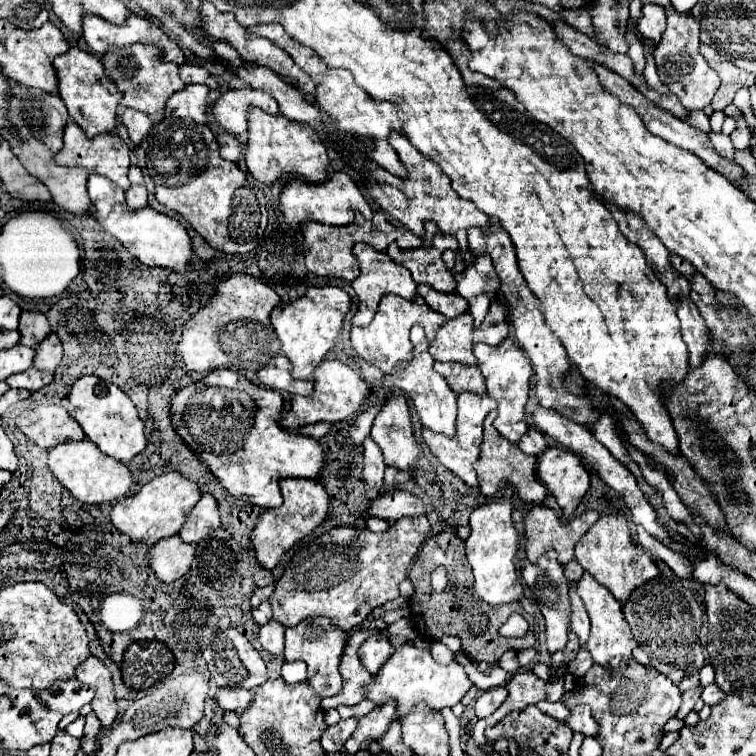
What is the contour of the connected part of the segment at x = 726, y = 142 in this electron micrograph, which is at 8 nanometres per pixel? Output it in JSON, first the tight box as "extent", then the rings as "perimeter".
{"extent":[706,131,736,161],"perimeter":[[[708,131],[706,135],[710,137],[710,143],[712,143],[712,147],[716,149],[718,155],[726,157],[728,161],[734,161],[736,149],[734,149],[734,145],[732,145],[732,141],[730,141],[728,135],[724,135],[722,131],[718,131],[718,133],[716,133],[716,131]]]}

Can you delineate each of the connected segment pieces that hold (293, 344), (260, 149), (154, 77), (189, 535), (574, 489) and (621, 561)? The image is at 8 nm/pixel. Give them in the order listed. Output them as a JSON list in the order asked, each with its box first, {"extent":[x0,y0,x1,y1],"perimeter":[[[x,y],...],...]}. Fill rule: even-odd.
[{"extent":[272,287,350,381],"perimeter":[[[310,287],[308,295],[280,305],[272,311],[272,325],[282,341],[282,353],[292,361],[294,377],[312,381],[314,369],[326,357],[326,353],[334,347],[336,335],[342,329],[344,317],[350,311],[350,295],[338,287]]]},{"extent":[246,109,330,183],"perimeter":[[[250,109],[246,165],[248,165],[248,171],[262,183],[274,183],[284,175],[308,179],[310,183],[320,183],[327,177],[330,159],[328,159],[326,147],[320,143],[320,137],[308,125],[296,123],[284,115],[274,117],[274,115],[262,113],[260,109]]]},{"extent":[102,45,184,113],"perimeter":[[[130,45],[126,49],[114,49],[110,57],[102,57],[106,73],[118,83],[118,89],[124,93],[122,107],[142,109],[144,113],[164,111],[166,101],[180,89],[184,89],[182,79],[178,77],[178,65],[158,61],[158,49],[152,45]]]},{"extent":[180,493,220,543],"perimeter":[[[204,493],[196,507],[190,511],[188,521],[184,523],[180,537],[186,543],[198,543],[210,537],[214,531],[220,529],[220,513],[218,503],[210,493]]]},{"extent":[536,449,590,515],"perimeter":[[[546,449],[538,455],[536,471],[538,479],[556,497],[562,513],[572,515],[590,487],[590,475],[580,457],[562,449]]]},{"extent":[576,513,658,605],"perimeter":[[[616,513],[600,517],[594,523],[594,527],[576,545],[576,559],[584,567],[584,571],[590,573],[600,585],[604,585],[622,605],[632,595],[632,591],[658,577],[658,567],[654,565],[650,555],[632,543],[626,517]]]}]

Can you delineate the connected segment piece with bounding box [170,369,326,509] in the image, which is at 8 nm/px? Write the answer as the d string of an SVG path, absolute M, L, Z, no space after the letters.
M218 369L208 377L204 377L202 381L188 385L180 393L176 393L174 401L170 403L170 417L174 431L184 439L184 443L192 451L200 455L200 459L210 467L214 477L222 483L222 487L236 499L258 505L262 509L274 509L282 505L280 495L282 479L288 477L318 479L320 469L326 465L326 453L314 437L290 433L284 427L280 427L282 411L284 411L284 399L278 391L258 387L244 375L230 369Z

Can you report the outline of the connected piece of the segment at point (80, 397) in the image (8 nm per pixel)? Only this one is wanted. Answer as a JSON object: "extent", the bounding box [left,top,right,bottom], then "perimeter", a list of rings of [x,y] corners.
{"extent":[68,375,146,461],"perimeter":[[[92,375],[92,377],[80,377],[68,395],[70,407],[68,413],[80,423],[86,437],[96,443],[102,453],[120,459],[130,461],[134,455],[138,455],[146,447],[146,435],[144,435],[144,421],[138,415],[138,409],[130,401],[130,397],[116,385]]]}

